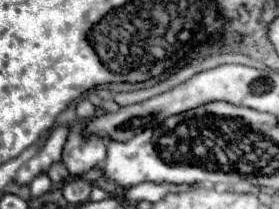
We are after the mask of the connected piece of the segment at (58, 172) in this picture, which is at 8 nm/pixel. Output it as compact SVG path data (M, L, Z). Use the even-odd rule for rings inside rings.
M62 161L52 163L52 167L48 169L48 177L50 177L54 183L60 183L60 181L68 179L68 169L66 169L66 165L64 165Z

